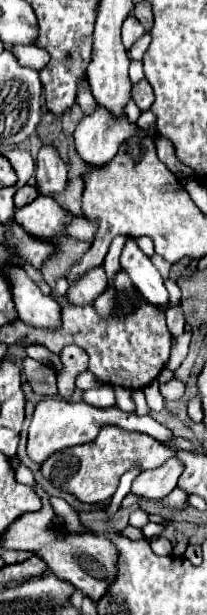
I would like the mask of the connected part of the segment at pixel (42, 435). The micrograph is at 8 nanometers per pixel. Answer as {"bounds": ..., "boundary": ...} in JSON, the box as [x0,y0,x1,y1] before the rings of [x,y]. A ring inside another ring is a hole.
{"bounds":[27,398,175,464],"boundary":[[[45,398],[35,406],[31,424],[29,424],[29,440],[27,440],[27,456],[35,462],[35,464],[43,464],[51,454],[63,450],[63,448],[71,448],[71,446],[79,446],[79,444],[87,444],[93,442],[93,438],[97,438],[101,426],[105,424],[113,424],[113,426],[121,426],[125,430],[137,430],[143,434],[149,434],[151,438],[165,442],[175,438],[163,424],[159,424],[157,420],[153,420],[151,416],[137,416],[137,414],[127,414],[123,410],[119,410],[117,406],[107,408],[107,410],[99,410],[95,406],[89,404],[81,404],[81,402],[67,402],[61,398]]]}

